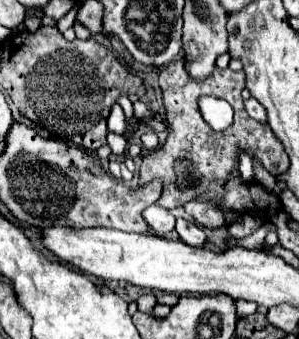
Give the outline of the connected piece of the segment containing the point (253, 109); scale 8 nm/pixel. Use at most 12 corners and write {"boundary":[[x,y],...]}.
{"boundary":[[253,97],[245,101],[245,111],[251,119],[265,123],[265,109]]}

